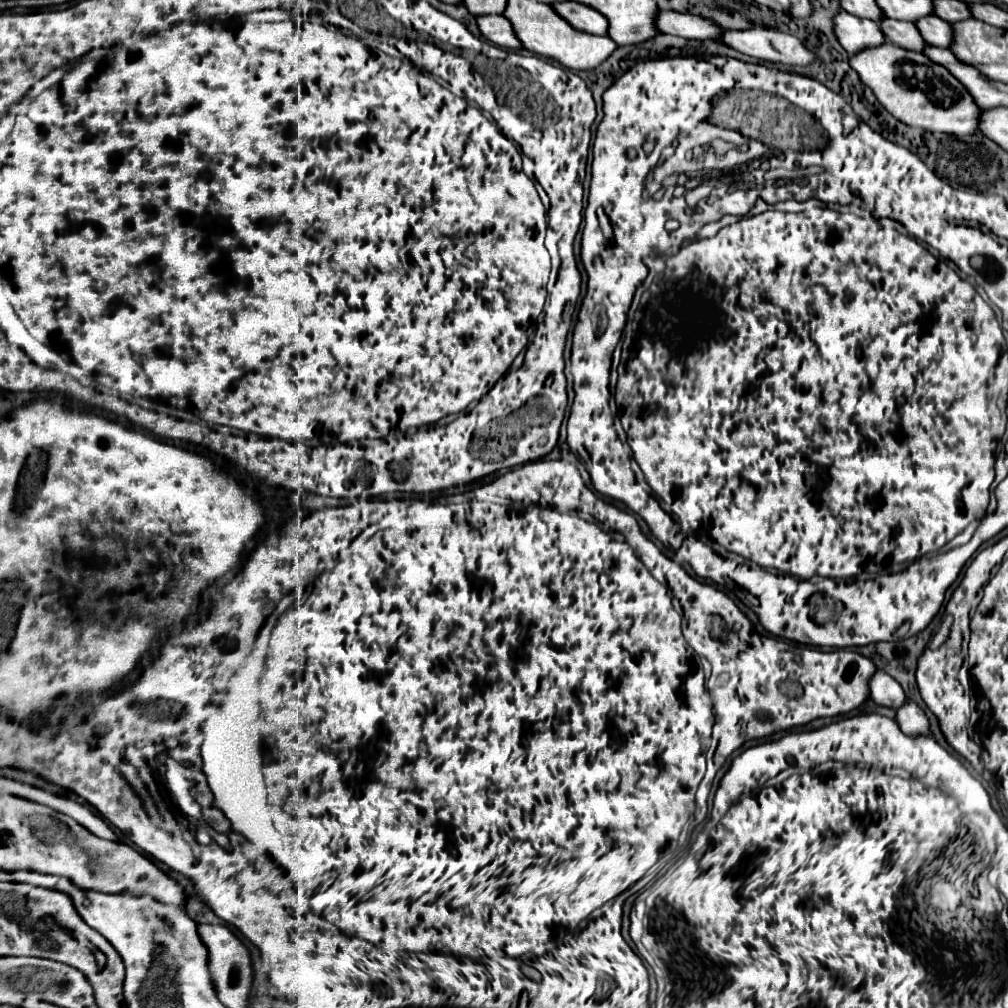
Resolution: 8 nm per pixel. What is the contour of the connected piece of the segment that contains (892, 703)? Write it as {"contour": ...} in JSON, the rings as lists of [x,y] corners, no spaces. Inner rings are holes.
{"contour":[[[876,671],[876,675],[870,679],[870,699],[876,705],[884,705],[896,711],[896,707],[904,705],[906,693],[902,691],[900,683],[892,679],[888,673]]]}

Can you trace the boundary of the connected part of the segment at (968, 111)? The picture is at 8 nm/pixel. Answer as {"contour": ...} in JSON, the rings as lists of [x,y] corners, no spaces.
{"contour":[[[884,43],[880,47],[856,53],[850,63],[858,71],[862,83],[866,83],[878,101],[902,123],[960,137],[980,133],[980,127],[976,127],[976,123],[980,123],[978,115],[982,109],[946,67],[932,63],[932,59],[928,59],[924,53]]]}

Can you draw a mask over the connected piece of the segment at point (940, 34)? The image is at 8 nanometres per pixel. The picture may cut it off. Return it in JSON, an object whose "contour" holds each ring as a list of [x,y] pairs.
{"contour":[[[936,15],[920,19],[916,23],[918,31],[924,35],[924,41],[934,47],[950,47],[952,45],[952,25]]]}

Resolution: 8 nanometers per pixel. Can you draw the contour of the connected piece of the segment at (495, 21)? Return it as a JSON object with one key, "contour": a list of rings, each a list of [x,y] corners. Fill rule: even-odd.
{"contour":[[[482,15],[478,17],[478,27],[490,43],[506,47],[506,49],[522,49],[512,23],[508,23],[504,15]]]}

